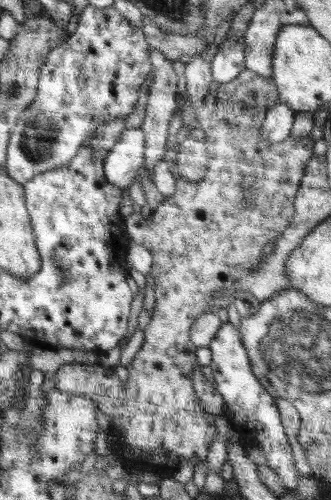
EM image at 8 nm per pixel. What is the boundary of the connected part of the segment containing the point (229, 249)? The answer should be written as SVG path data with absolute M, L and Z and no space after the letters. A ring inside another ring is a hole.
M245 68L235 79L233 79L233 81L223 84L212 81L211 87L209 87L209 91L205 96L205 99L203 99L203 105L201 105L201 107L193 109L186 106L183 108L181 113L183 125L179 131L177 131L177 145L175 145L175 149L180 149L181 143L188 138L191 129L203 129L205 132L204 142L208 153L208 166L206 175L197 183L187 182L184 179L176 180L175 194L163 200L161 205L154 209L149 220L145 220L143 214L138 214L137 212L133 212L133 214L125 217L124 224L126 225L127 233L130 235L131 240L149 249L152 255L150 275L153 277L155 283L155 289L153 289L153 291L155 291L155 309L151 315L151 322L145 328L143 344L133 357L133 360L126 367L129 372L127 383L123 385L123 381L120 381L119 377L113 371L113 368L105 369L99 363L79 364L73 362L72 364L62 365L54 374L54 389L90 398L91 401L97 405L97 409L109 417L111 420L111 427L113 426L114 428L114 430L110 430L109 432L111 437L121 438L122 435L120 435L120 431L123 429L122 433L124 434L124 438L121 440L122 450L121 452L118 451L118 454L121 459L120 461L122 461L126 467L132 464L137 469L154 471L157 472L157 475L162 475L163 478L171 478L173 473L181 467L183 462L188 461L188 463L197 463L199 461L205 461L207 455L210 453L210 446L215 439L218 439L214 417L211 414L206 414L206 411L201 407L199 396L195 394L194 391L194 370L199 368L197 357L195 356L195 351L198 346L190 341L190 329L197 323L199 316L203 315L205 312L212 311L211 302L215 300L215 292L223 291L223 289L227 287L227 284L231 285L235 283L235 280L242 279L242 277L249 274L249 272L255 271L255 267L257 267L259 261L261 261L261 251L263 251L265 243L275 243L279 241L279 237L283 235L283 231L285 231L287 227L290 227L291 220L294 219L294 199L299 186L302 183L302 178L305 176L306 164L313 159L313 139L311 139L311 135L309 135L309 143L303 143L303 141L305 141L303 137L295 138L289 136L285 141L273 143L273 145L267 145L267 141L263 141L262 127L263 123L266 121L267 111L270 111L276 103L280 102L281 93L278 86L274 84L271 78L259 76L254 71ZM126 446L128 446L131 451L130 459L126 459L123 456L123 450Z

